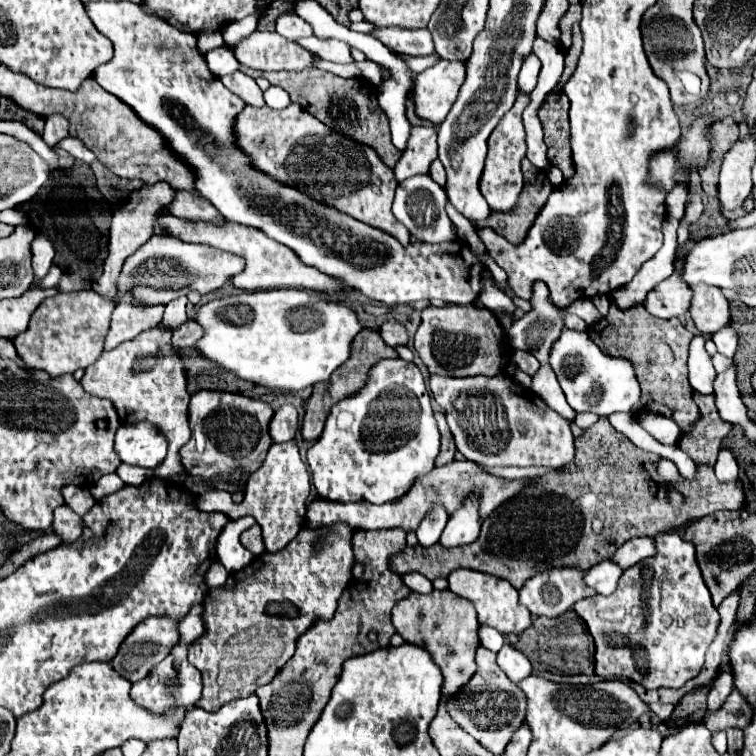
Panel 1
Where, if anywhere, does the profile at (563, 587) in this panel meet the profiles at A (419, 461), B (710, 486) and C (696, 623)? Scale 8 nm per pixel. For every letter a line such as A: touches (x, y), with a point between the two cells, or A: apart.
A: apart
B: touches (552, 568)
C: touches (583, 599)

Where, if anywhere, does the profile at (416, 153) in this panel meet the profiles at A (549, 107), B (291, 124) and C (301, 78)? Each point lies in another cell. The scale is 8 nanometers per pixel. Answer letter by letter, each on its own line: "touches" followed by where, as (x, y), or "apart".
A: apart
B: touches (395, 175)
C: touches (398, 160)

